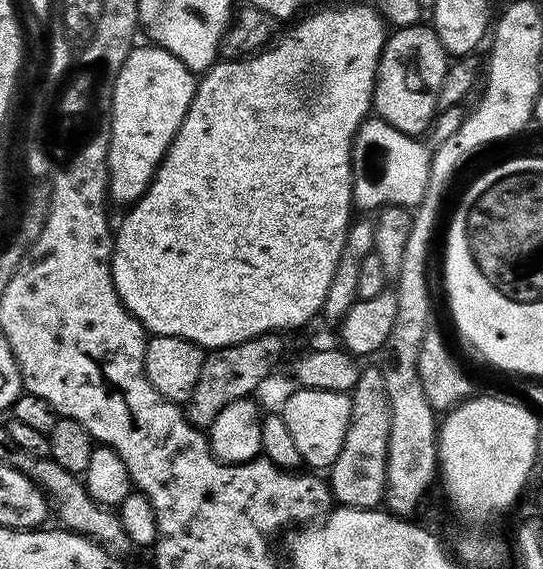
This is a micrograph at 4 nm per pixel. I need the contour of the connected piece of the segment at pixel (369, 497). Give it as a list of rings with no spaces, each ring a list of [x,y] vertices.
[[[363,368],[356,387],[349,394],[350,422],[344,435],[344,447],[328,470],[328,484],[333,500],[348,509],[376,509],[386,495],[386,460],[388,459],[388,427],[390,408],[388,391],[384,391],[381,368]]]

